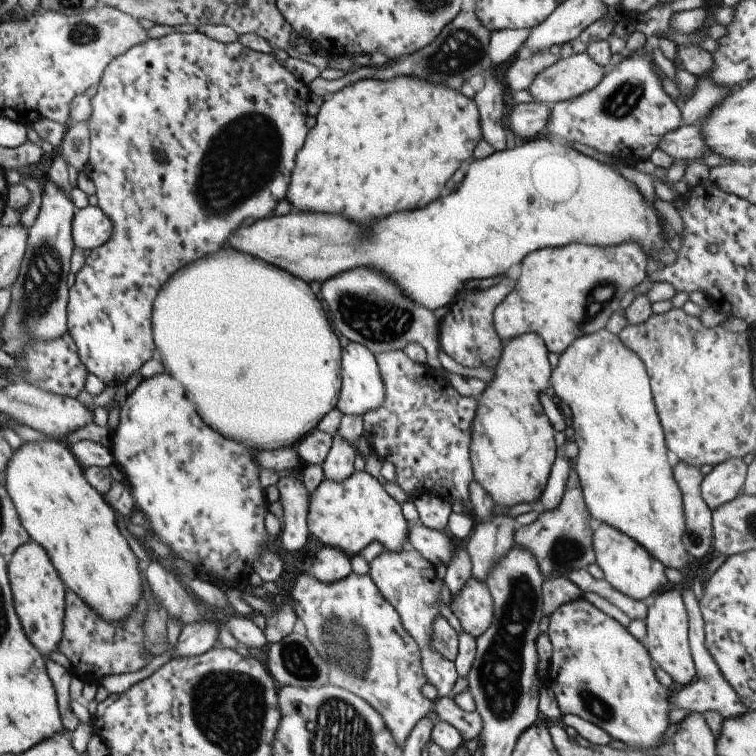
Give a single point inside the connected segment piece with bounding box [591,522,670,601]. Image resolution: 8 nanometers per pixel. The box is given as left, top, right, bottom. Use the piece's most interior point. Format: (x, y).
(629, 568)

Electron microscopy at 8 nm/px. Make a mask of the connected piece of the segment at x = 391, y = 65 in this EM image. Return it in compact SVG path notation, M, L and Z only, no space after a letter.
M459 11L455 18L427 43L427 46L423 46L413 54L388 62L386 67L379 67L371 79L391 80L395 76L411 76L411 78L421 78L423 82L433 82L457 90L471 76L491 69L492 63L487 56L489 36L491 30L487 30L483 22L477 20L474 11Z

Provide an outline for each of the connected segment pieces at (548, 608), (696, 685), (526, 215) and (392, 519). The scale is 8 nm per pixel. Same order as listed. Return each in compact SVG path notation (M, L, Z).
M557 577L543 580L541 585L541 614L551 616L551 613L561 604L580 598L582 592L567 578Z
M685 583L683 586L678 587L680 595L685 606L685 614L687 614L687 644L691 651L691 660L693 660L693 668L695 668L695 676L693 676L693 682L687 686L681 686L676 693L671 694L669 692L667 700L669 700L670 706L679 706L683 710L697 711L703 713L707 710L713 712L719 712L721 716L725 718L739 718L745 714L745 706L741 704L741 700L737 698L735 690L721 678L721 672L717 670L717 664L713 662L711 654L705 650L705 644L703 644L703 621L701 613L699 612L698 602L694 597L691 590L690 583Z
M538 136L535 139L526 139L525 141L518 142L513 148L507 148L500 151L494 151L487 157L479 160L473 160L464 174L463 180L460 184L449 192L446 196L438 196L435 200L431 201L431 204L427 204L425 208L421 210L415 210L415 212L407 212L407 214L391 214L389 218L377 222L373 226L373 234L371 238L367 240L359 240L357 236L357 226L349 226L349 222L345 222L343 218L339 216L325 216L325 214L285 214L279 216L279 218L265 218L265 220L253 221L250 226L239 226L237 230L233 230L233 234L229 234L225 245L233 250L249 254L249 256L259 258L266 263L277 266L285 272L289 272L295 278L300 278L309 284L310 282L323 283L328 278L337 276L339 272L345 272L353 266L373 266L381 272L385 272L385 276L389 280L393 280L403 296L407 296L411 302L427 308L427 310L437 310L446 304L457 294L457 292L463 289L463 285L466 281L475 278L475 280L481 280L481 278L491 278L501 274L505 274L513 264L519 264L527 254L531 254L534 250L540 248L559 248L567 246L567 244L581 243L585 246L598 246L599 248L607 248L607 246L619 246L623 242L637 242L637 246L641 246L641 250L647 254L647 260L650 262L648 269L660 269L663 268L660 262L655 261L652 257L653 247L666 247L667 242L663 235L663 230L659 224L661 218L657 214L656 209L653 206L653 200L651 202L644 199L637 186L635 184L621 176L618 172L615 172L611 166L605 163L601 163L589 156L583 155L574 149L570 149L567 146L559 144L551 144L549 140Z
M353 470L343 482L323 478L308 494L307 530L323 544L338 548L348 558L360 554L369 542L379 542L384 550L401 552L407 542L407 522L400 505L365 470Z

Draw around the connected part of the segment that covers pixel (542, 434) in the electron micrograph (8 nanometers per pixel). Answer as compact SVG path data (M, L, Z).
M533 332L509 338L502 343L502 351L493 366L494 375L485 382L483 392L476 399L477 407L471 422L469 458L473 471L473 479L497 506L511 507L515 504L535 503L546 484L552 462L561 450L553 442L554 430L543 414L539 404L539 396L549 391L551 366L547 360L548 350L539 334Z

